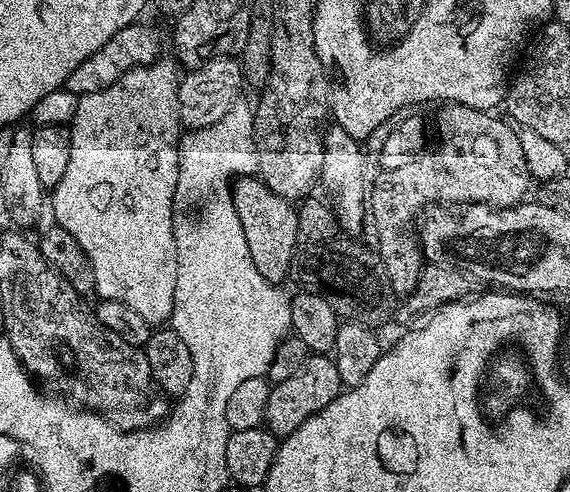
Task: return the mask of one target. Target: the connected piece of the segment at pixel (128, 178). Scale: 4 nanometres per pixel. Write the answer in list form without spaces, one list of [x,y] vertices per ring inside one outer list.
[[[159,60],[150,66],[138,66],[116,84],[79,97],[70,136],[72,156],[64,180],[52,188],[53,221],[68,231],[86,253],[97,297],[116,300],[132,308],[136,316],[154,328],[169,323],[176,292],[174,193],[178,183],[180,74],[174,71],[175,63],[170,62]]]

